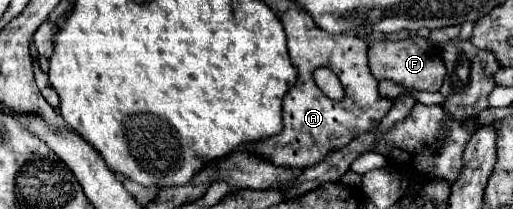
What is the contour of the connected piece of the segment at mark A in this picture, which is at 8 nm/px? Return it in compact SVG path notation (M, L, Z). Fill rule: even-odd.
M285 25L284 30L287 33L287 48L290 60L297 69L297 83L287 91L287 95L283 99L283 131L277 137L267 137L267 139L255 141L253 151L259 157L265 157L265 161L269 161L273 165L303 169L307 165L313 165L313 163L321 161L329 151L345 147L355 135L375 129L377 123L389 113L391 99L383 99L377 93L377 79L369 73L369 67L367 67L367 43L361 41L359 37L353 37L353 35L347 35L347 33L331 35L331 33L327 33L319 27L309 27L309 25L307 27L305 25ZM317 65L319 67L329 67L339 77L341 85L345 87L343 101L329 99L315 85L313 71L315 71Z

